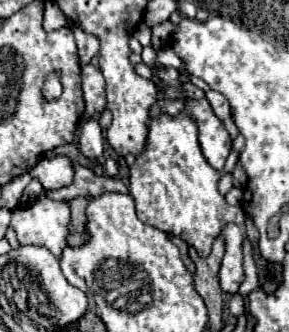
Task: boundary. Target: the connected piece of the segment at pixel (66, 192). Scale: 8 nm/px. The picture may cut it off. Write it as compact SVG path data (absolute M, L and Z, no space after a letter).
M75 164L75 180L71 186L55 190L55 192L45 192L51 200L71 200L75 196L83 198L97 198L105 192L121 192L129 194L129 188L123 180L109 178L109 176L95 176L89 168Z

